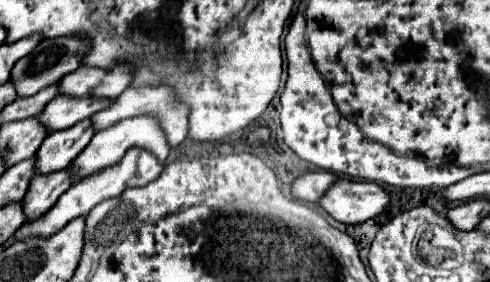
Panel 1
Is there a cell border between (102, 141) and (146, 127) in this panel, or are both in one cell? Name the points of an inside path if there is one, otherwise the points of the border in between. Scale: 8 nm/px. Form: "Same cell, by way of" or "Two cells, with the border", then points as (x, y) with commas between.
Same cell, by way of (119, 133)

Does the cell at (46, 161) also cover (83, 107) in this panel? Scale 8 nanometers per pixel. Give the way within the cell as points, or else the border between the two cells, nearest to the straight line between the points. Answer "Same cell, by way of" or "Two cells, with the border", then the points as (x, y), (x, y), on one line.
Two cells, with the border (48, 133), (66, 130), (67, 128), (72, 128), (73, 126), (75, 126), (75, 124), (81, 123), (83, 120), (86, 119), (90, 119)

